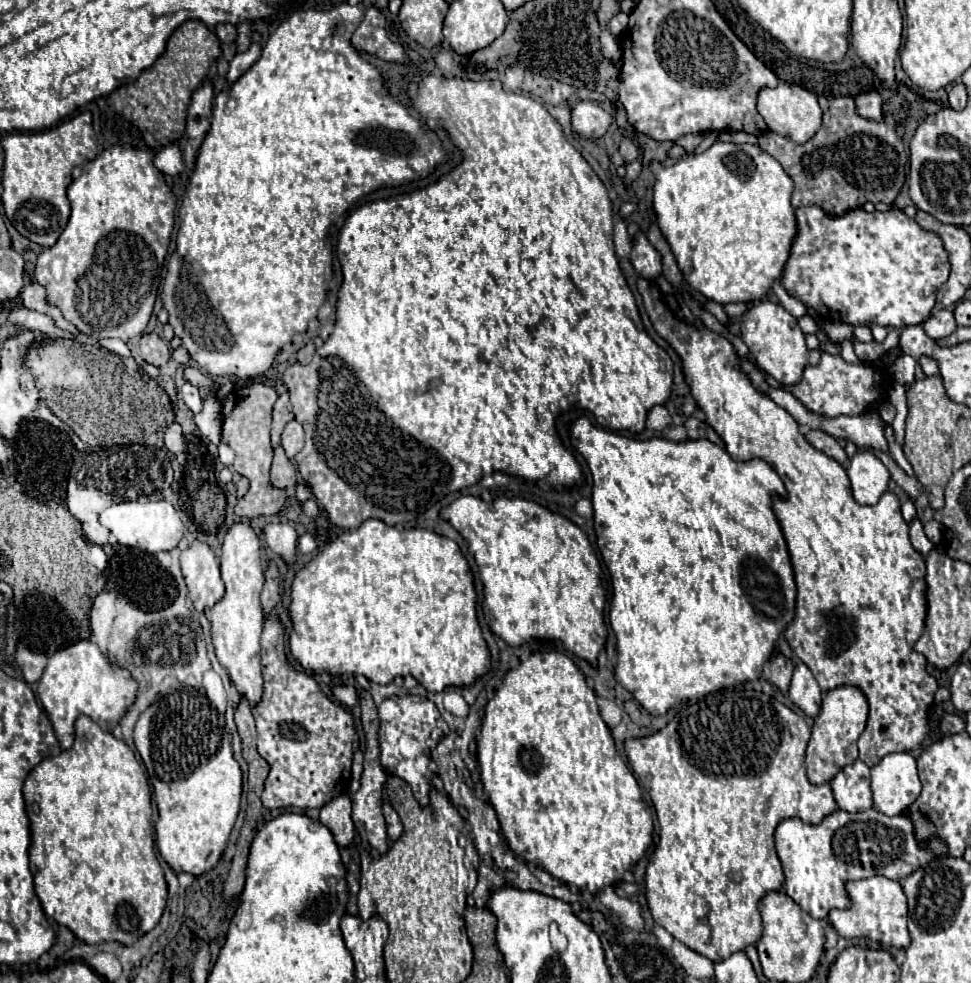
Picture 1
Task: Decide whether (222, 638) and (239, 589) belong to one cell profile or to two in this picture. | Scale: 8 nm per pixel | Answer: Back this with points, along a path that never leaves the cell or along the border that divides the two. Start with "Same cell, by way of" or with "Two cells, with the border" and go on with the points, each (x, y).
Same cell, by way of (220, 638)

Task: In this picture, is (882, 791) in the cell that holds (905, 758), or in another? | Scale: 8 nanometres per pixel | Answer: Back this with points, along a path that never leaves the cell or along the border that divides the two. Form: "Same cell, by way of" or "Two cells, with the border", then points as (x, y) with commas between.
Same cell, by way of (887, 784)

